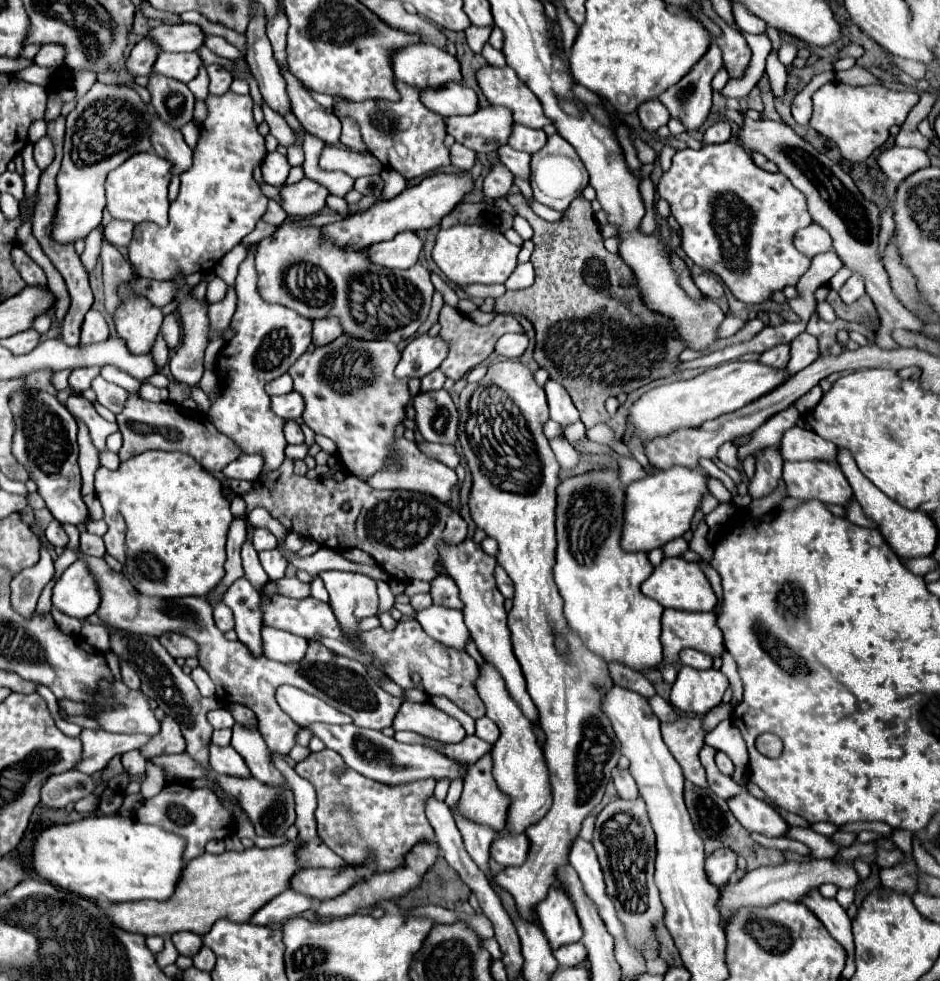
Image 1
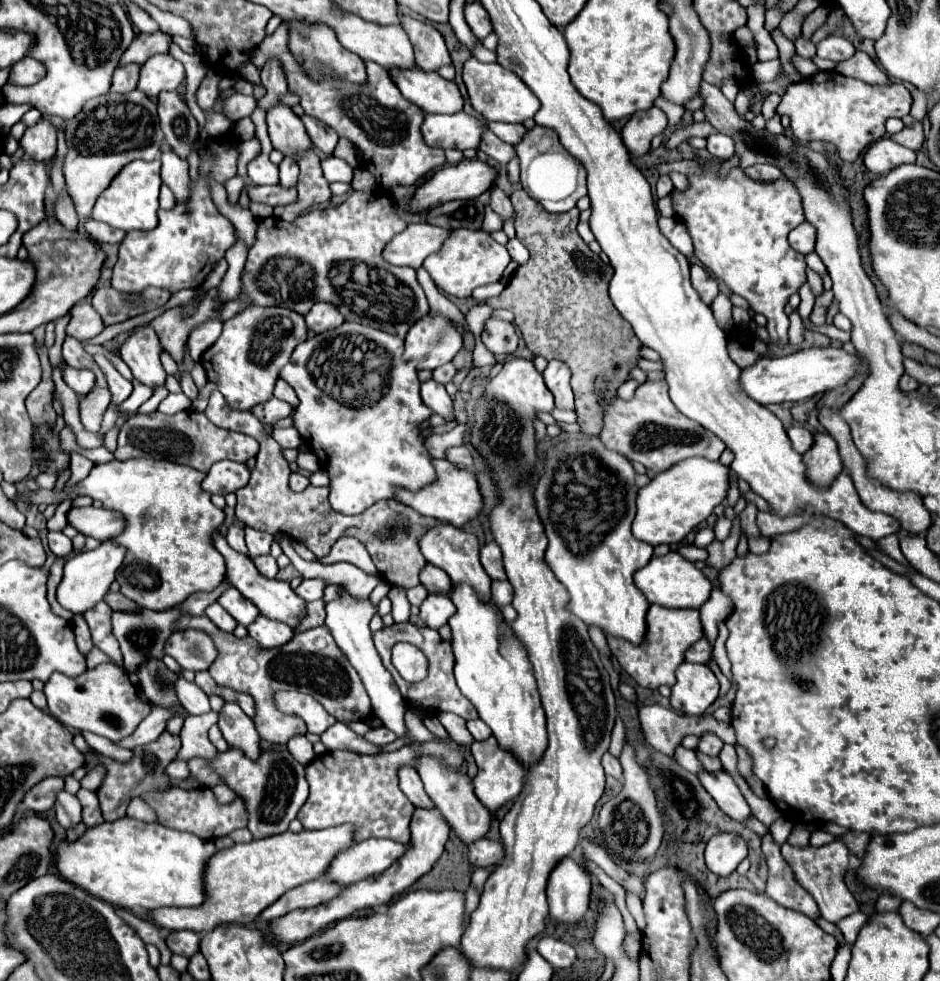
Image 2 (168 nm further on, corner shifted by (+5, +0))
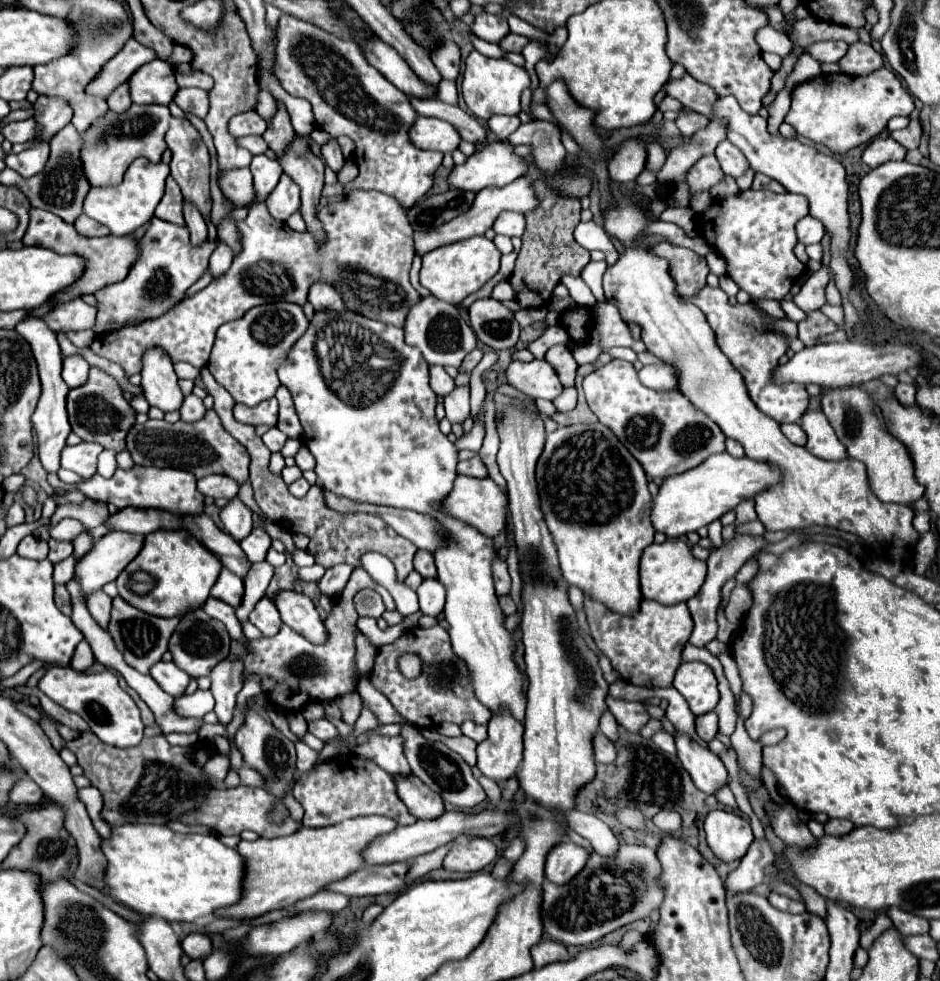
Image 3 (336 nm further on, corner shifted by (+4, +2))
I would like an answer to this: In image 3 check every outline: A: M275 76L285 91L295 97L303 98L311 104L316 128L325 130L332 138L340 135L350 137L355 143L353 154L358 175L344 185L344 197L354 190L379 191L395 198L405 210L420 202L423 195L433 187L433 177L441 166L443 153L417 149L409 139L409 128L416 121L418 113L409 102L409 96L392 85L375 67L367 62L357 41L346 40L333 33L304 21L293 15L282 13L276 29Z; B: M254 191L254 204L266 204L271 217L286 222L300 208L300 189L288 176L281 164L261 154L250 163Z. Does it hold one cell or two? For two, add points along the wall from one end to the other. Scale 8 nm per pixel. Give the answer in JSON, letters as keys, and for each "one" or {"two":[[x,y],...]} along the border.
{"A":"one","B":{"two":[[282,172],[278,183],[266,197],[266,203]]}}

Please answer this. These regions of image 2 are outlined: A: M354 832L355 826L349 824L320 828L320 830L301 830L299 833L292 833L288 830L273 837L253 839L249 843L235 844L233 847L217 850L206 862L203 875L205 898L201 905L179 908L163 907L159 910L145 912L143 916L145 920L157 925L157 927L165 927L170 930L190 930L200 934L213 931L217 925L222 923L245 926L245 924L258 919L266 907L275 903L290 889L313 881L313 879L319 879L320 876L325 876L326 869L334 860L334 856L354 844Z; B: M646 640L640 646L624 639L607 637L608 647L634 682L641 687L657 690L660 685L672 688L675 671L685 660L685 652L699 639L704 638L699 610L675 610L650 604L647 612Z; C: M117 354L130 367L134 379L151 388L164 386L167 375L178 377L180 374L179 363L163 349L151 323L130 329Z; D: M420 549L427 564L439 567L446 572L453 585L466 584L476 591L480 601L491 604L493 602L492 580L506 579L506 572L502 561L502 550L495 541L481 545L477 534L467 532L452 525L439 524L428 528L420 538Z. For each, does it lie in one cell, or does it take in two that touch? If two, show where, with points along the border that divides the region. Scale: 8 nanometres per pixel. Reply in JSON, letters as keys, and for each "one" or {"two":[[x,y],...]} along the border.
{"A":"one","B":"one","C":{"two":[[163,349],[160,352],[160,361],[163,370],[167,374]]},"D":{"two":[[481,545],[478,550],[478,560],[492,579]]}}

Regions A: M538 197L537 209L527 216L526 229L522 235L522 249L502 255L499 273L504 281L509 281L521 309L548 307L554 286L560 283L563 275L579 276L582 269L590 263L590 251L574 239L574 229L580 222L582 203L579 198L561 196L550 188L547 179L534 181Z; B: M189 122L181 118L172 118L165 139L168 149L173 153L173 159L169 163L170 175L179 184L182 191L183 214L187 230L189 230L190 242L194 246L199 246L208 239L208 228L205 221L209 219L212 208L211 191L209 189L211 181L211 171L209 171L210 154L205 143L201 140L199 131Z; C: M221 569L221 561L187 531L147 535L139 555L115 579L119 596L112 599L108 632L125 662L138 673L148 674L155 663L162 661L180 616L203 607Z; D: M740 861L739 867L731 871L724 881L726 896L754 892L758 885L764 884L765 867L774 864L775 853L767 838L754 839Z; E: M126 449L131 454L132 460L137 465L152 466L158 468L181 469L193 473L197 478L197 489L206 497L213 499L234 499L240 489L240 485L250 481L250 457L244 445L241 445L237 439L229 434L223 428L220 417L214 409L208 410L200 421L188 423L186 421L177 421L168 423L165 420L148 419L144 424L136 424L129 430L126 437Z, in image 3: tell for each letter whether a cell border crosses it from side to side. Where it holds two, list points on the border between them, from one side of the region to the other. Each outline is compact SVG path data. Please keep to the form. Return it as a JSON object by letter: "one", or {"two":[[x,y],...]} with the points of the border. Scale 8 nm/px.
{"A":{"two":[[518,252],[514,260],[513,270],[508,279]]},"B":{"two":[[184,202],[190,202],[205,220]]},"C":{"two":[[119,596],[129,604],[148,614],[162,617],[179,617]]},"D":"one","E":{"two":[[197,480],[208,474],[217,473],[230,476],[239,485]]}}

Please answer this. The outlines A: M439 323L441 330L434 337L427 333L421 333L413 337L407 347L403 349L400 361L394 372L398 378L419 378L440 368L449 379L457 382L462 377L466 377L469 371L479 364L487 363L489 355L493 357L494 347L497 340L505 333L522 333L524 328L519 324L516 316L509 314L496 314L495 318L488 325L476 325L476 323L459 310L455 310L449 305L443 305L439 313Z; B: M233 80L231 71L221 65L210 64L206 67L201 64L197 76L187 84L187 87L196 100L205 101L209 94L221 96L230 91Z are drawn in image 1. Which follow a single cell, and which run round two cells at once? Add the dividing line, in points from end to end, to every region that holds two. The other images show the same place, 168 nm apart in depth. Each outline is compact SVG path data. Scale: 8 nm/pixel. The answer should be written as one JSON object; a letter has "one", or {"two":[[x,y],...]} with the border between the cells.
{"A":{"two":[[438,335],[448,345],[447,354],[439,364],[440,367]]},"B":{"two":[[206,67],[207,90],[210,93]]}}

